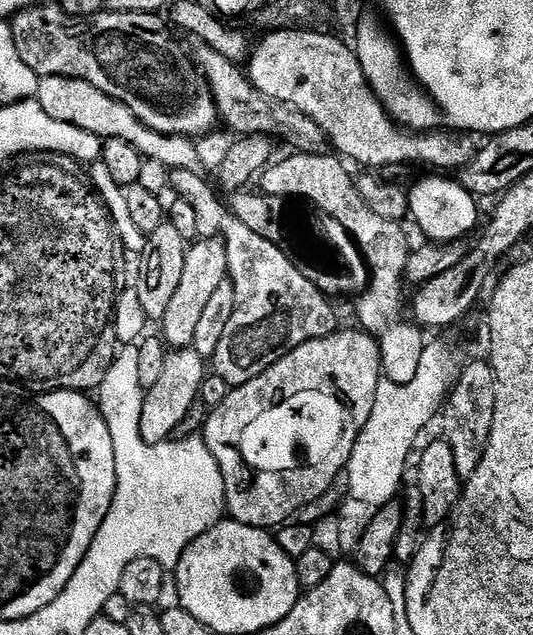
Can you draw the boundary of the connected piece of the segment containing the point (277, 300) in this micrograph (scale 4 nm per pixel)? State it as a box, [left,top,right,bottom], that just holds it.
[169,169,339,388]

